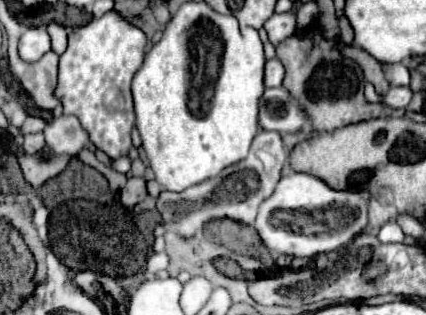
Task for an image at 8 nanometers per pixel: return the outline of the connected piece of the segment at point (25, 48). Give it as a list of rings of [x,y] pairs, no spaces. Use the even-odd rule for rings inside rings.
[[[28,27],[24,31],[24,35],[20,37],[18,53],[24,61],[30,61],[30,63],[38,61],[50,49],[52,49],[52,43],[50,43],[50,35],[48,35],[46,27]]]

